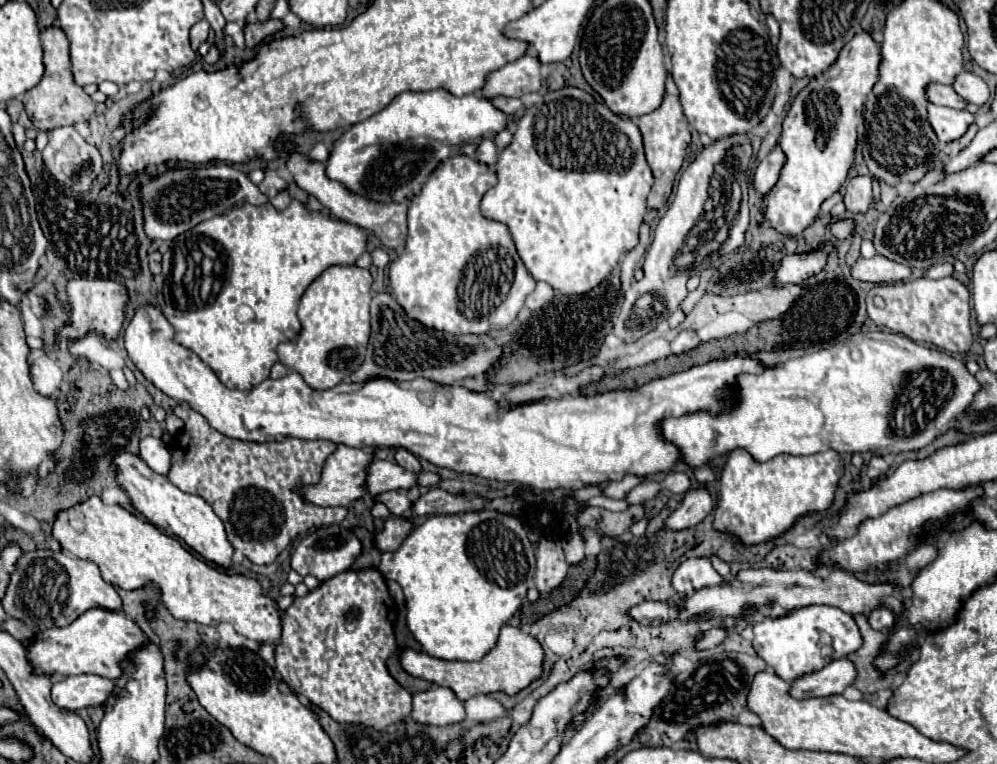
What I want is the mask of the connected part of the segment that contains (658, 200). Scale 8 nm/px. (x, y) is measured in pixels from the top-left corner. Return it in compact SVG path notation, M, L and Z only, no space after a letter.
M666 93L664 99L662 99L662 105L656 111L652 111L652 113L642 115L636 123L638 123L640 131L642 131L646 161L650 165L652 173L654 173L654 185L652 185L652 191L648 195L648 205L652 209L662 209L668 203L668 197L672 193L674 179L676 179L676 173L682 167L682 161L684 161L684 155L686 155L686 147L690 145L692 133L690 133L688 121L684 119L684 113L682 113L682 107L680 107L680 99L678 99L678 95L672 95L672 93Z

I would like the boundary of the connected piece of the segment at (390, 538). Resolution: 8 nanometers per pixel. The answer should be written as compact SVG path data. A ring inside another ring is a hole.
M390 517L376 533L374 533L374 547L380 553L392 553L396 549L400 549L400 545L404 543L404 539L412 533L414 523L402 517Z

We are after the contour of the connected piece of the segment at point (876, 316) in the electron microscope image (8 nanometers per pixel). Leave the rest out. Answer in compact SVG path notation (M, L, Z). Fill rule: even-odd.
M944 277L944 279L916 279L908 283L890 283L890 285L878 285L868 291L866 305L868 305L868 315L876 325L884 325L894 333L902 333L910 337L916 343L930 343L938 347L940 351L948 353L968 353L972 345L972 331L970 331L970 293L968 289L954 277ZM880 295L884 299L884 307L874 305L874 297Z

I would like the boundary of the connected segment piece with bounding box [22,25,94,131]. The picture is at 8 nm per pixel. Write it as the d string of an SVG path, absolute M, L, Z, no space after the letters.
M52 25L40 33L40 39L44 47L46 71L44 71L42 81L30 91L26 91L22 97L30 121L34 123L36 129L42 129L42 131L52 131L60 125L74 125L76 121L88 121L90 115L94 113L94 101L90 99L88 93L84 93L82 87L74 85L72 67L70 67L70 51L68 51L70 41L66 33L58 25Z

